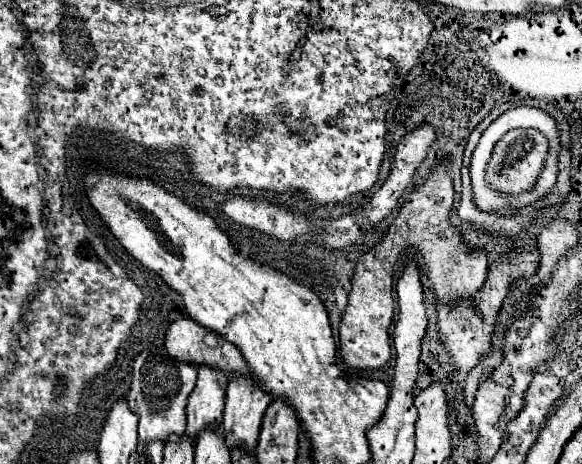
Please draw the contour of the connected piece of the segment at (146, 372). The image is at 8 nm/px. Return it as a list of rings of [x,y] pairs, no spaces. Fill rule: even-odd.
[[[164,347],[144,349],[136,361],[132,371],[132,389],[128,393],[128,407],[138,413],[138,439],[142,445],[152,441],[166,443],[172,435],[184,435],[186,431],[186,417],[184,407],[186,399],[192,393],[196,383],[196,369],[194,365],[174,361],[166,355]]]

